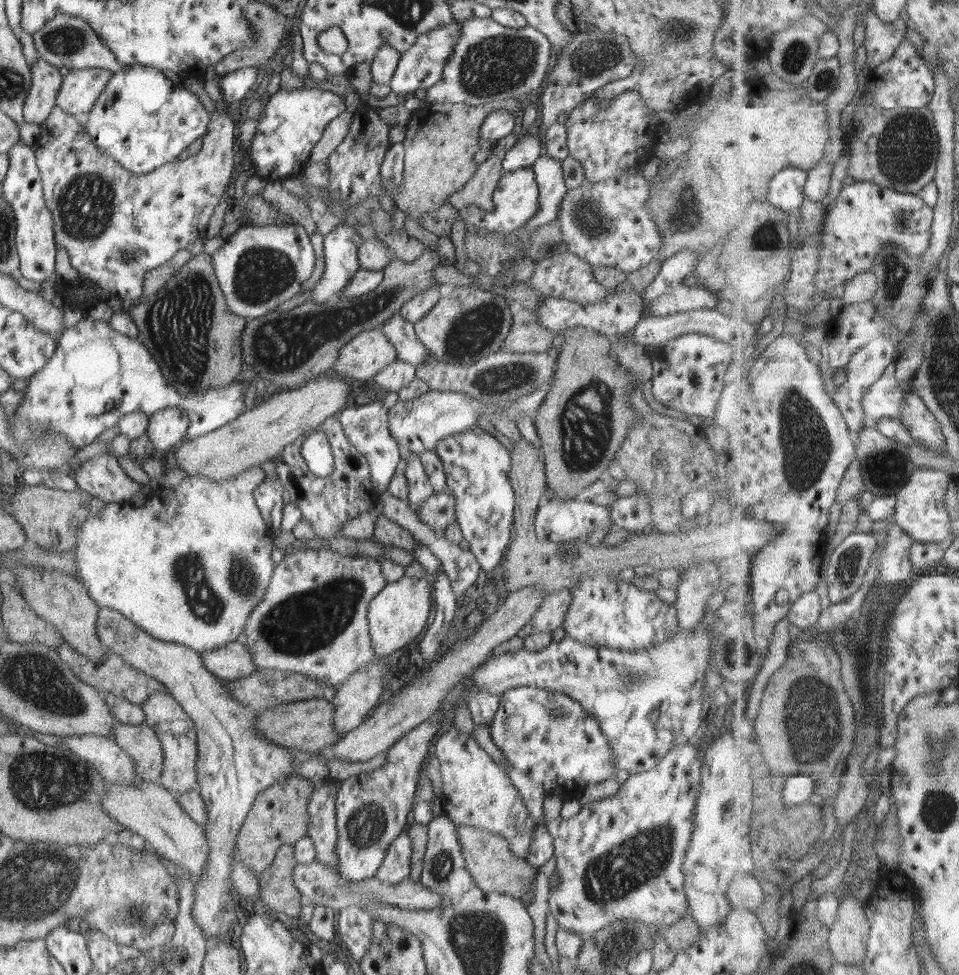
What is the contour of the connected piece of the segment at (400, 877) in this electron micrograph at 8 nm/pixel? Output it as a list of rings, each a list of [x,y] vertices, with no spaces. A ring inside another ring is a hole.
[[[403,830],[388,847],[386,856],[374,877],[385,883],[398,884],[408,879],[410,874],[410,856],[412,841],[409,831]]]

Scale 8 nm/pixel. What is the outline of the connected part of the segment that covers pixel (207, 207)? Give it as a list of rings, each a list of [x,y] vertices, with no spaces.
[[[217,102],[216,110],[210,115],[210,124],[208,124],[208,134],[204,136],[202,148],[194,155],[189,156],[185,161],[176,160],[162,165],[162,168],[156,169],[156,172],[151,172],[150,176],[146,176],[146,182],[130,182],[132,173],[126,171],[112,156],[109,156],[103,150],[100,150],[94,143],[92,137],[86,133],[81,118],[70,115],[56,105],[48,119],[41,124],[42,132],[40,137],[36,139],[33,150],[35,151],[35,161],[39,168],[41,176],[41,184],[43,190],[43,198],[46,206],[51,212],[53,219],[53,231],[55,234],[55,244],[62,246],[70,255],[70,262],[73,268],[76,268],[82,276],[96,282],[100,288],[106,289],[108,292],[117,298],[124,298],[129,303],[136,302],[142,299],[142,286],[147,272],[166,264],[179,250],[191,249],[192,245],[198,240],[199,235],[206,233],[208,220],[213,213],[214,208],[218,206],[220,199],[225,191],[231,188],[231,183],[238,170],[237,166],[237,151],[235,134],[237,128],[235,124],[228,118],[226,111],[229,110],[230,103]]]

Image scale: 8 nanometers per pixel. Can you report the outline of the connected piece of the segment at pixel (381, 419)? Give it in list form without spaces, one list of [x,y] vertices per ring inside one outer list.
[[[350,404],[347,408],[338,413],[341,428],[344,429],[345,437],[348,438],[349,443],[360,451],[368,461],[371,481],[377,494],[385,491],[392,480],[392,475],[396,466],[400,464],[403,457],[403,449],[392,438],[388,424],[389,408],[382,406],[382,404],[366,404],[360,406],[357,404]]]

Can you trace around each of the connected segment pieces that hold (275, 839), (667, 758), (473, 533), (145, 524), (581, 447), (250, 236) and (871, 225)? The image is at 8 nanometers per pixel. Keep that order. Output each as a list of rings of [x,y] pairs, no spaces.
[[[293,776],[286,781],[276,781],[258,793],[237,834],[237,848],[244,866],[260,875],[271,865],[282,844],[294,846],[306,836],[307,822],[310,820],[307,804],[316,786],[316,782],[307,778]]]
[[[696,741],[686,742],[679,747],[669,750],[668,754],[665,754],[664,758],[661,758],[660,762],[650,770],[642,773],[630,773],[627,781],[618,788],[616,794],[581,805],[580,812],[574,818],[563,820],[559,816],[556,820],[546,824],[549,833],[553,836],[555,848],[553,857],[557,862],[555,864],[555,874],[558,873],[560,876],[558,889],[552,892],[550,890],[548,904],[549,910],[555,916],[560,927],[579,934],[585,940],[592,938],[599,930],[612,924],[615,920],[637,921],[641,922],[641,924],[649,924],[649,926],[655,926],[657,930],[664,933],[670,925],[684,917],[687,913],[690,913],[685,892],[682,890],[685,879],[682,870],[685,852],[689,845],[688,842],[690,842],[690,834],[694,832],[693,810],[696,806],[696,797],[700,786],[702,763],[701,746]]]
[[[480,427],[439,440],[434,451],[443,462],[447,486],[455,496],[455,516],[461,534],[469,543],[484,577],[487,577],[503,560],[515,523],[515,494],[509,479],[510,452],[496,437]]]
[[[255,466],[254,468],[249,468],[244,472],[241,472],[238,476],[233,476],[233,478],[229,478],[228,480],[221,480],[220,482],[216,482],[215,480],[206,479],[205,476],[187,476],[182,480],[179,486],[170,486],[161,488],[160,494],[156,494],[156,498],[148,498],[148,506],[142,505],[139,508],[134,508],[134,506],[130,503],[120,502],[120,503],[109,503],[106,507],[102,507],[102,510],[98,511],[98,514],[90,515],[84,524],[80,526],[80,530],[78,530],[78,540],[75,542],[74,550],[74,559],[76,559],[76,569],[78,569],[78,575],[80,575],[80,582],[85,586],[88,590],[88,595],[92,597],[92,601],[98,605],[99,608],[113,609],[118,611],[118,613],[124,615],[125,618],[132,621],[136,626],[139,626],[144,632],[150,633],[154,638],[166,641],[166,642],[175,642],[190,648],[193,648],[195,651],[198,651],[199,654],[201,652],[234,642],[236,640],[240,640],[240,636],[242,636],[241,632],[244,630],[245,622],[250,618],[250,614],[252,614],[252,610],[256,610],[256,606],[258,606],[258,602],[262,602],[264,600],[264,592],[266,592],[266,587],[270,585],[272,582],[272,574],[274,574],[274,568],[276,568],[276,564],[272,561],[272,550],[276,547],[272,544],[272,538],[270,536],[266,536],[266,532],[268,532],[268,525],[266,525],[266,521],[263,519],[257,504],[255,503],[254,498],[254,489],[264,482],[266,474],[260,466]]]
[[[572,326],[562,332],[566,342],[557,359],[557,371],[553,385],[543,403],[536,411],[534,426],[539,436],[543,458],[545,459],[545,482],[557,498],[569,500],[577,498],[580,492],[600,480],[607,472],[609,464],[616,456],[622,441],[627,438],[639,414],[629,403],[628,376],[610,350],[614,347],[613,337],[598,333],[584,326]]]
[[[298,223],[272,226],[244,224],[224,239],[211,257],[227,309],[245,319],[246,323],[274,311],[296,296],[302,284],[312,276],[316,264],[310,237]]]
[[[872,181],[845,185],[836,202],[825,211],[822,225],[821,269],[817,287],[822,295],[847,284],[869,270],[878,270],[877,256],[884,246],[899,244],[913,256],[923,256],[932,246],[936,210],[921,195],[893,190]]]

